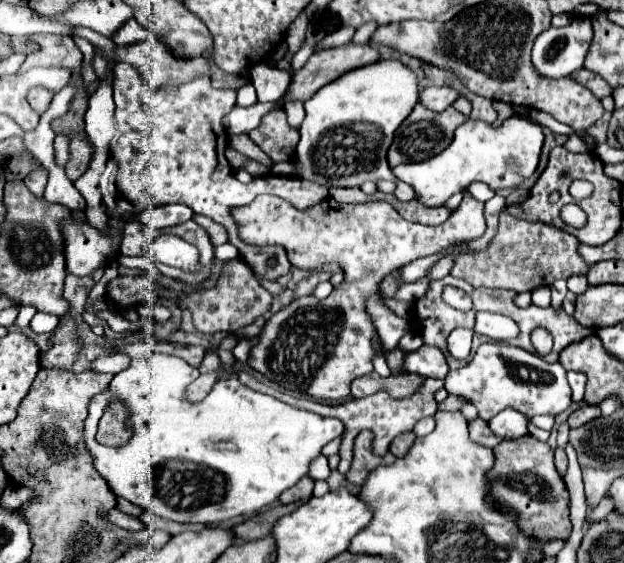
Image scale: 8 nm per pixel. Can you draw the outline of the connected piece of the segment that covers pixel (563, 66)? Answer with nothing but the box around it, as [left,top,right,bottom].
[533,17,593,79]

